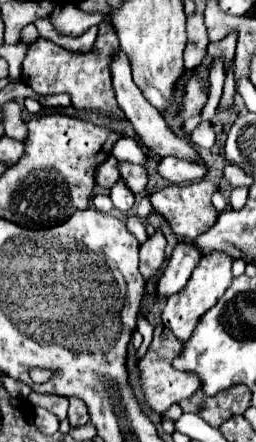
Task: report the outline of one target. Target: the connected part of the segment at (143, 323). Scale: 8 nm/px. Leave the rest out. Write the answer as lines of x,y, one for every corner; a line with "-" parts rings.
139,312
139,318
137,318
137,330
139,330
141,336
143,336
143,344
141,344
141,348
137,350
137,356
139,356
139,354
143,356
145,350
149,348
149,344
151,344
151,338
153,338
153,326
149,324
147,316
141,314
141,312

